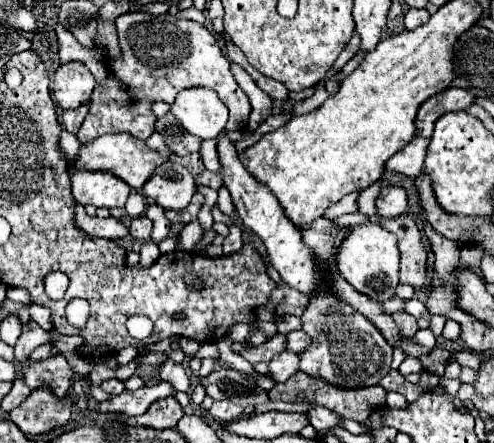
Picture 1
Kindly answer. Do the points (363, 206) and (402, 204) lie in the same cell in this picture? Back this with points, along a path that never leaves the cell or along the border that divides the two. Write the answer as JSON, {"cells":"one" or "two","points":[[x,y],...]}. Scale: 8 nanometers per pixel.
{"cells":"two","points":[[378,218],[378,207],[376,206],[376,198],[378,198],[381,189],[384,186],[389,186],[393,183]]}

